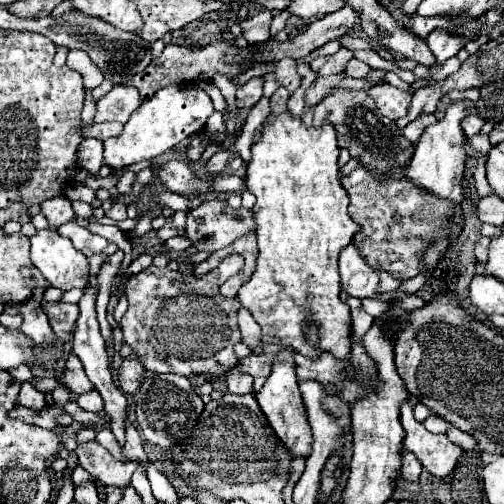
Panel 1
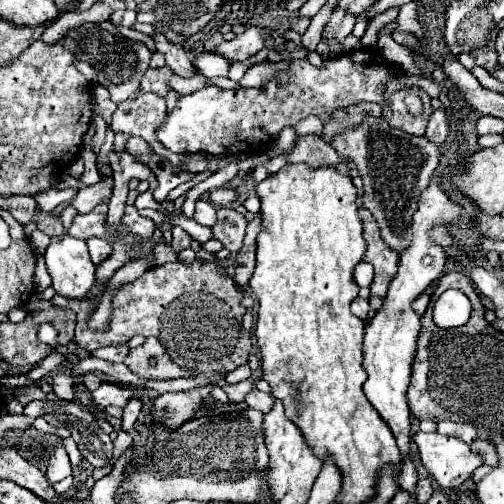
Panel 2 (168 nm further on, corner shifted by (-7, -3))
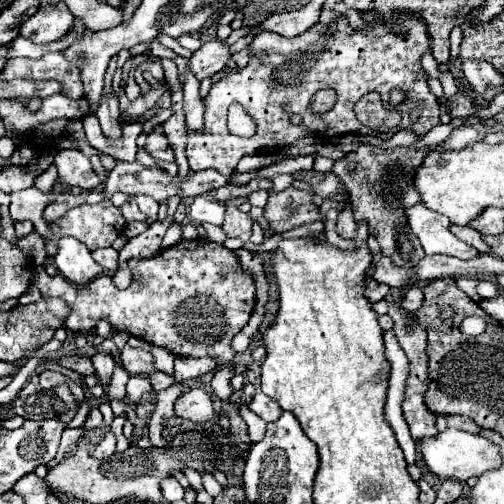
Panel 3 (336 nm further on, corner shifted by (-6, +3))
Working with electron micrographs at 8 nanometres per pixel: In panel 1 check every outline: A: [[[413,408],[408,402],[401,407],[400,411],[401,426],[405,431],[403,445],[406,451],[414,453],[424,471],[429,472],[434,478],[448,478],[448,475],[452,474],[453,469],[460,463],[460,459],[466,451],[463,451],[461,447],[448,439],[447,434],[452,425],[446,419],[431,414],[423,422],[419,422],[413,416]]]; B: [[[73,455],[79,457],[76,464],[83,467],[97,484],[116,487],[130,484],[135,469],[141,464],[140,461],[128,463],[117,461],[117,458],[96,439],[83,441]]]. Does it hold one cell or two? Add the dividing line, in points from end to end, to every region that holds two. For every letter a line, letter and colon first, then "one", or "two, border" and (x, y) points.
A: two, border (422, 422), (430, 432), (446, 434)
B: one

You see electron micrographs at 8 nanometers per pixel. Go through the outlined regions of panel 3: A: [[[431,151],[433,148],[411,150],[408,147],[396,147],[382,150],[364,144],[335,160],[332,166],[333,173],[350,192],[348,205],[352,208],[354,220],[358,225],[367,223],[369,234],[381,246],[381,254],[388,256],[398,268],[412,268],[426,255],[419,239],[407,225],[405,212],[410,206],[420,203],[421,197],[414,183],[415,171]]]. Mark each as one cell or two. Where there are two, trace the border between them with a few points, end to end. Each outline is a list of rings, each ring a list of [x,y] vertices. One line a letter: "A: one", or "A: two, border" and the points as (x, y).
A: one

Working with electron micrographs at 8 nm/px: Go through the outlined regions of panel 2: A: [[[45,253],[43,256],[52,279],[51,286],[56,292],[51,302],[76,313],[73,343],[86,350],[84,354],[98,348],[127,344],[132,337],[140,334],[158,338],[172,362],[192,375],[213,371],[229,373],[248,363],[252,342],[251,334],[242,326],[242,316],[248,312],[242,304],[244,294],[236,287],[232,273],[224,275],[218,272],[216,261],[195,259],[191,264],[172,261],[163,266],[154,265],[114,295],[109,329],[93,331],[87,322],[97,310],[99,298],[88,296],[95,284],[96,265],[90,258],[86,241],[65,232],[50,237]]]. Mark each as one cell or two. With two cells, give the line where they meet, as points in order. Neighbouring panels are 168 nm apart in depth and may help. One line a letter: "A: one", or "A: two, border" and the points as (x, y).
A: two, border (56, 294), (71, 298), (87, 296)

